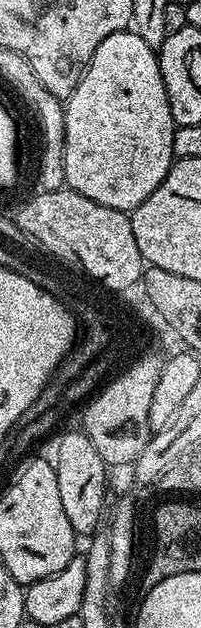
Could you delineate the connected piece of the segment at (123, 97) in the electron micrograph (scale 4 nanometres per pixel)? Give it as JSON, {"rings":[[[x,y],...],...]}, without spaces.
{"rings":[[[133,31],[108,35],[108,39],[104,39],[104,43],[100,43],[100,47],[96,47],[96,55],[92,55],[90,66],[86,68],[86,73],[80,79],[77,87],[72,91],[72,95],[65,98],[64,108],[66,111],[64,175],[66,176],[66,185],[69,188],[75,189],[80,195],[84,195],[104,207],[133,211],[137,205],[144,203],[144,199],[148,199],[148,195],[152,195],[152,191],[156,191],[156,187],[160,187],[160,183],[164,183],[170,166],[176,160],[174,155],[174,131],[176,126],[172,119],[172,111],[168,107],[168,91],[164,87],[164,79],[160,75],[158,54],[140,35]]]}

